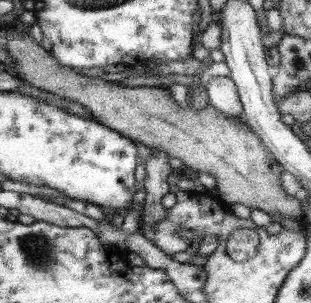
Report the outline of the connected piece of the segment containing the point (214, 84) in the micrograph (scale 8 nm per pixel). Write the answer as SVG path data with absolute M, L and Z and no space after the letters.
M230 76L212 77L210 81L207 82L205 90L209 97L209 104L215 107L219 112L223 112L223 114L227 114L227 116L233 116L233 118L237 118L237 116L243 112L240 99L235 95L237 93L235 82Z

